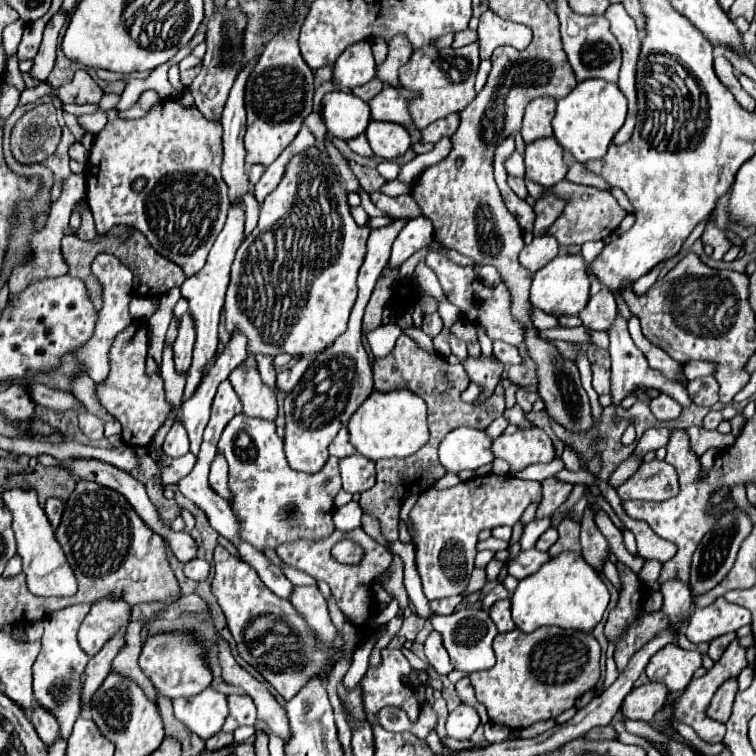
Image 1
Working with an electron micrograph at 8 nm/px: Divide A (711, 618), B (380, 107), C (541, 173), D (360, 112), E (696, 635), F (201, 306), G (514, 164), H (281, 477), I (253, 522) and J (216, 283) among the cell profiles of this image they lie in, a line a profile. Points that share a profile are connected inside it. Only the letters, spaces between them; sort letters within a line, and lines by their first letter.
A E
B
C
D
F J
G
H I

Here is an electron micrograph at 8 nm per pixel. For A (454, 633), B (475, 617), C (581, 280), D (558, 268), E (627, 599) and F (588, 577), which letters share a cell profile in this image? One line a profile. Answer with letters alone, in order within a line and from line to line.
A B
C D
E
F

